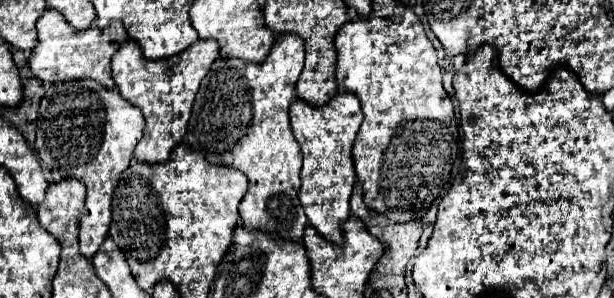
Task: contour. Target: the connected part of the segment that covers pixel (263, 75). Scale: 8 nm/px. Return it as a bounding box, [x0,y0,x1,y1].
[184,36,308,244]

